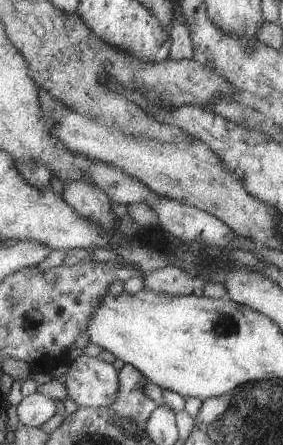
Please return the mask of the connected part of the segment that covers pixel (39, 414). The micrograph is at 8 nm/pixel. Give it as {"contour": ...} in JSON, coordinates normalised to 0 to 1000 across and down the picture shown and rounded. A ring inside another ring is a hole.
{"contour":[[[120,881],[88,890],[60,915],[67,951],[141,962],[180,937],[201,933],[201,906],[166,885]]]}

